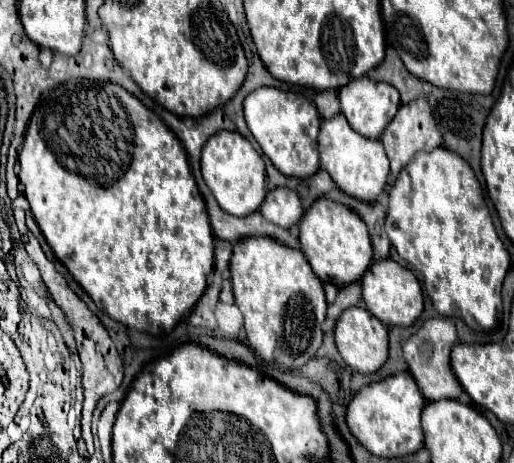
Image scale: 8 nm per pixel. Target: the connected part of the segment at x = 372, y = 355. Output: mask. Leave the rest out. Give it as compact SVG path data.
M362 305L348 307L340 315L340 319L336 321L334 339L336 339L336 347L338 347L344 363L358 373L364 373L364 375L374 373L388 359L388 329L380 319L376 319Z

